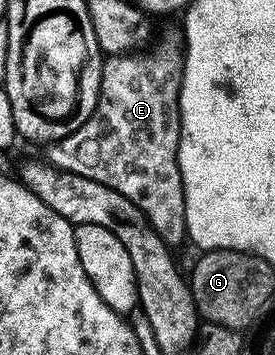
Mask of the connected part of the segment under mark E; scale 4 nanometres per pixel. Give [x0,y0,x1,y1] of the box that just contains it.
[48,29,187,247]

